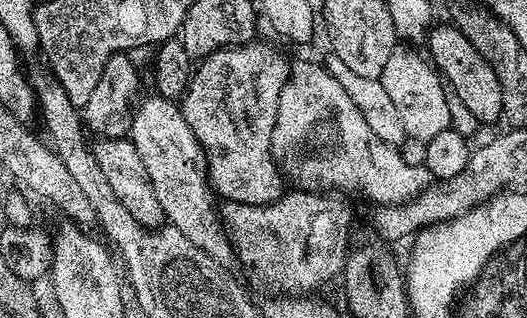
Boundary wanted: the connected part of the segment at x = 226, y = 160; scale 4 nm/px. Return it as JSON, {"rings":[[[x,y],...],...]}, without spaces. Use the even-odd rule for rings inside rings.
{"rings":[[[255,39],[247,45],[231,45],[229,49],[218,49],[212,55],[201,58],[180,98],[182,115],[206,156],[208,184],[226,203],[267,205],[278,200],[284,192],[284,178],[270,154],[270,135],[274,130],[280,91],[288,76],[288,61],[272,46],[261,45],[260,41]]]}

